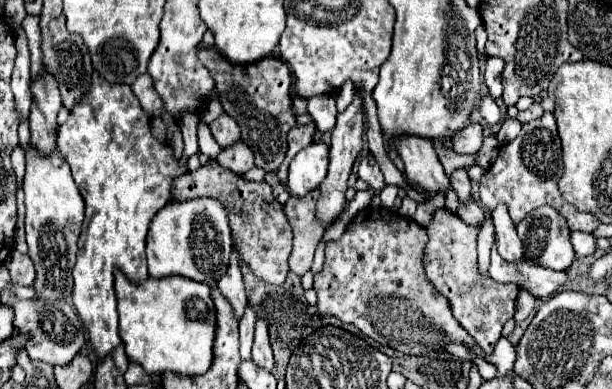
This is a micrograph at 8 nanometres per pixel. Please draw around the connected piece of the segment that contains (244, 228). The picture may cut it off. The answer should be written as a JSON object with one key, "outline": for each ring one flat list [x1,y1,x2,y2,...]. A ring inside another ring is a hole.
{"outline":[[208,161,200,169,180,175,172,183,174,201,190,201,198,197,218,199,226,207,234,247,242,263,246,263,258,279,266,283,282,285,288,275,288,255,292,249,292,227,282,211,282,205,274,199,272,187,268,183,254,183,254,181,240,179,238,175,220,167,216,161]]}

